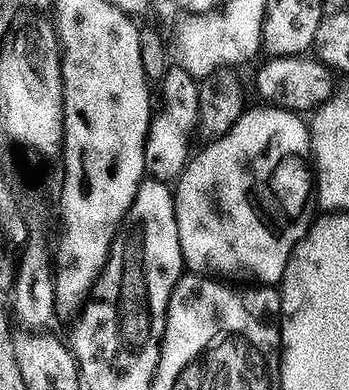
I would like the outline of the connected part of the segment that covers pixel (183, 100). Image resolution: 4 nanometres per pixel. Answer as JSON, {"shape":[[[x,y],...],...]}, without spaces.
{"shape":[[[175,67],[164,77],[164,113],[155,114],[144,153],[147,176],[157,177],[160,180],[157,182],[179,182],[180,172],[188,165],[188,140],[200,121],[200,85],[197,78],[181,67]]]}

